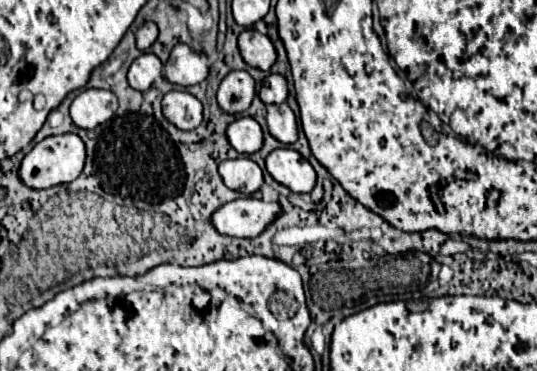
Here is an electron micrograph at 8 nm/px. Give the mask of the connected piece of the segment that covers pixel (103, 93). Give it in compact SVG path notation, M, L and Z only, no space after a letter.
M86 88L74 98L70 106L70 118L78 128L92 130L104 124L106 120L110 120L116 108L118 108L118 100L110 90Z

